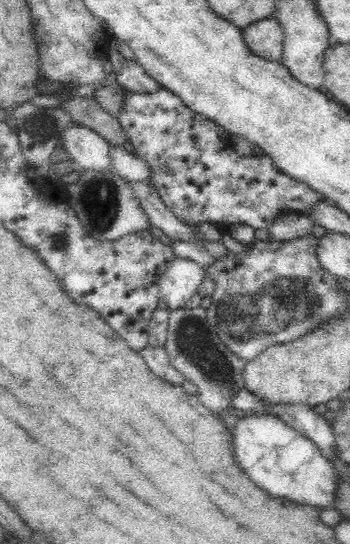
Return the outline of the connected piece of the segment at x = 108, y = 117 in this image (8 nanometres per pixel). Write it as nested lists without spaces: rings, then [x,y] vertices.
[[[93,96],[69,97],[60,107],[71,115],[74,122],[88,126],[91,130],[99,133],[109,144],[123,146],[130,150],[127,133],[123,130],[117,117],[105,112]]]

